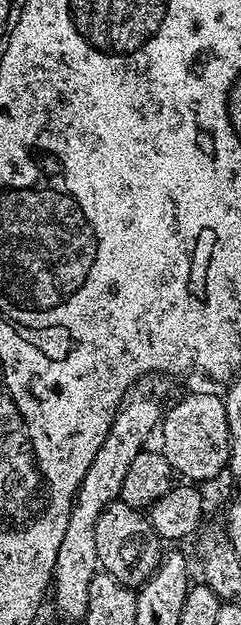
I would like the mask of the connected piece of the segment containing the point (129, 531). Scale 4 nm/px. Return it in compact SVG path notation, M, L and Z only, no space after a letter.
M119 498L108 504L95 522L95 550L98 565L120 582L140 586L151 578L163 555L163 541L142 509L124 504Z

